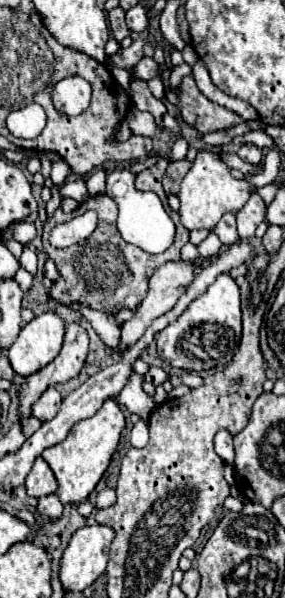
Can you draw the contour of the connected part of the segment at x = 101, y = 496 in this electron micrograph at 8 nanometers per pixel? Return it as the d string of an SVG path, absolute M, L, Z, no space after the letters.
M104 489L104 491L98 493L96 507L98 507L98 509L106 509L106 507L110 507L114 501L116 501L116 491L114 491L114 489Z

